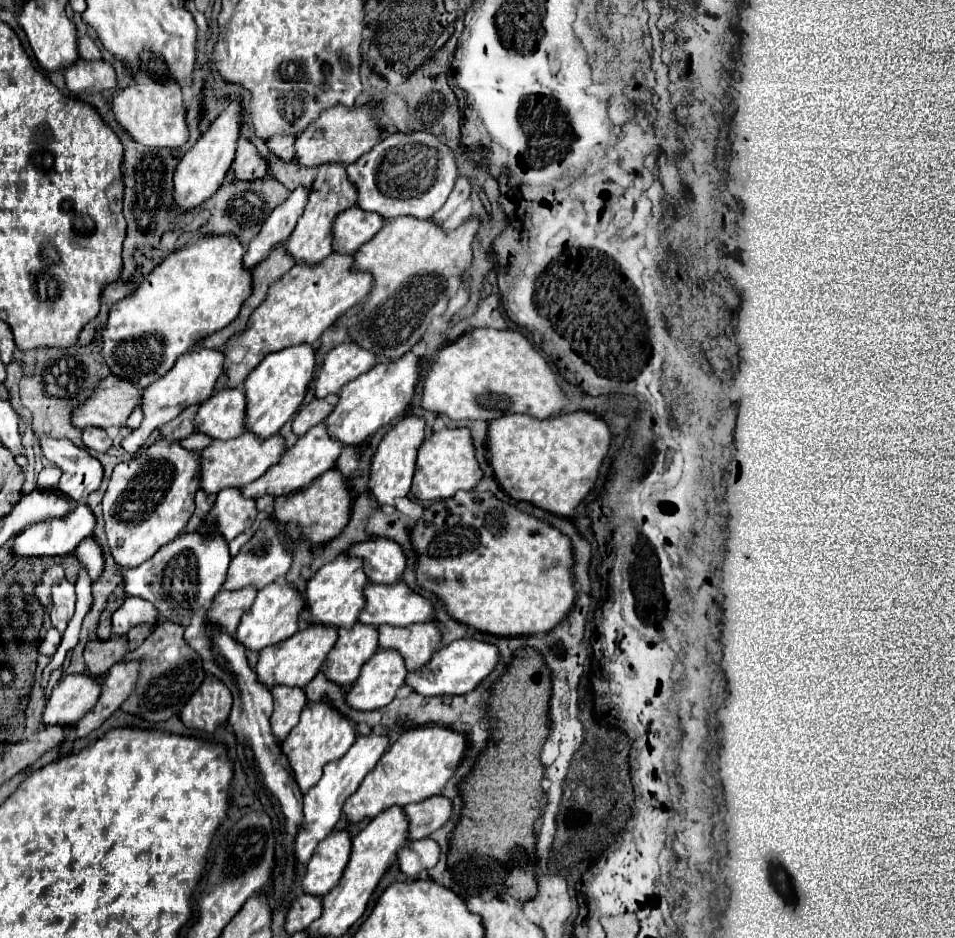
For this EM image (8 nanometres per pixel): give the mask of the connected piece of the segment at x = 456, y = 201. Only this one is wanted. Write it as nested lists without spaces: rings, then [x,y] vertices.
[[[458,177],[456,179],[456,185],[454,185],[454,191],[450,193],[450,197],[448,197],[448,201],[442,205],[442,209],[432,217],[436,223],[442,223],[460,203],[464,203],[464,201],[468,201],[470,199],[470,193],[472,193],[472,183],[470,183],[470,179],[468,177]]]

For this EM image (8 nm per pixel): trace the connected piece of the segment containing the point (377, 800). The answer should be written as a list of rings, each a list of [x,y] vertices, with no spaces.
[[[414,727],[400,735],[400,739],[382,755],[374,771],[370,771],[354,795],[344,805],[344,815],[356,823],[366,817],[376,817],[392,805],[410,805],[432,795],[440,795],[444,785],[458,771],[464,751],[468,751],[468,737],[450,727]]]

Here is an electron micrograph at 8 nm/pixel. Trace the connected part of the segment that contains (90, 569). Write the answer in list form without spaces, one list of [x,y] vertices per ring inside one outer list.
[[[84,537],[84,541],[78,543],[76,559],[78,559],[80,567],[86,569],[90,581],[96,583],[104,571],[104,553],[102,553],[100,543],[94,537]]]

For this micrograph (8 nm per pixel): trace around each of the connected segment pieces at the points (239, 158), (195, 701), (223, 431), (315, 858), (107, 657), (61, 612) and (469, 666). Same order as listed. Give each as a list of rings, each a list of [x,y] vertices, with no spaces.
[[[240,137],[236,159],[232,163],[232,173],[236,179],[260,179],[268,175],[268,161],[260,157],[258,149],[248,137]]]
[[[206,675],[202,687],[182,707],[180,719],[184,725],[212,733],[220,723],[228,719],[232,707],[232,693],[220,679]]]
[[[222,389],[212,395],[208,403],[202,403],[196,415],[196,431],[202,431],[214,439],[232,439],[242,435],[246,419],[246,395],[242,389]]]
[[[346,829],[330,833],[314,851],[306,865],[306,875],[302,879],[304,893],[326,895],[342,879],[342,873],[350,859],[352,837]]]
[[[91,633],[86,651],[84,651],[84,659],[86,659],[88,671],[92,675],[104,675],[114,663],[122,661],[122,657],[126,653],[128,653],[128,637],[126,635],[100,641],[94,633]]]
[[[66,579],[60,581],[60,583],[56,583],[52,587],[52,599],[54,599],[52,613],[50,613],[52,625],[60,633],[64,633],[68,621],[74,615],[74,607],[76,607],[76,587],[74,587],[74,583],[70,583]]]
[[[458,639],[446,647],[442,647],[432,661],[416,671],[408,673],[406,683],[420,695],[434,697],[434,695],[466,695],[474,691],[500,663],[500,649],[492,643],[484,643],[478,639]]]

